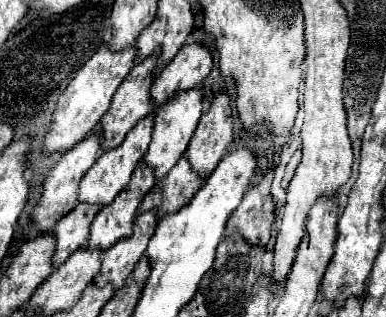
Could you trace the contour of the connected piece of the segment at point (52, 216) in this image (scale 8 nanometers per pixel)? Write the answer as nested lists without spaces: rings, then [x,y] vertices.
[[[91,133],[87,139],[79,141],[77,145],[73,145],[73,149],[69,149],[69,151],[65,151],[61,155],[61,159],[57,161],[57,165],[51,169],[51,173],[47,175],[47,179],[43,183],[41,201],[37,203],[37,207],[31,213],[31,219],[37,223],[39,231],[51,231],[53,225],[79,203],[77,195],[79,195],[81,177],[89,171],[89,167],[95,163],[95,159],[101,153],[103,153],[103,149],[101,149],[101,133]]]

